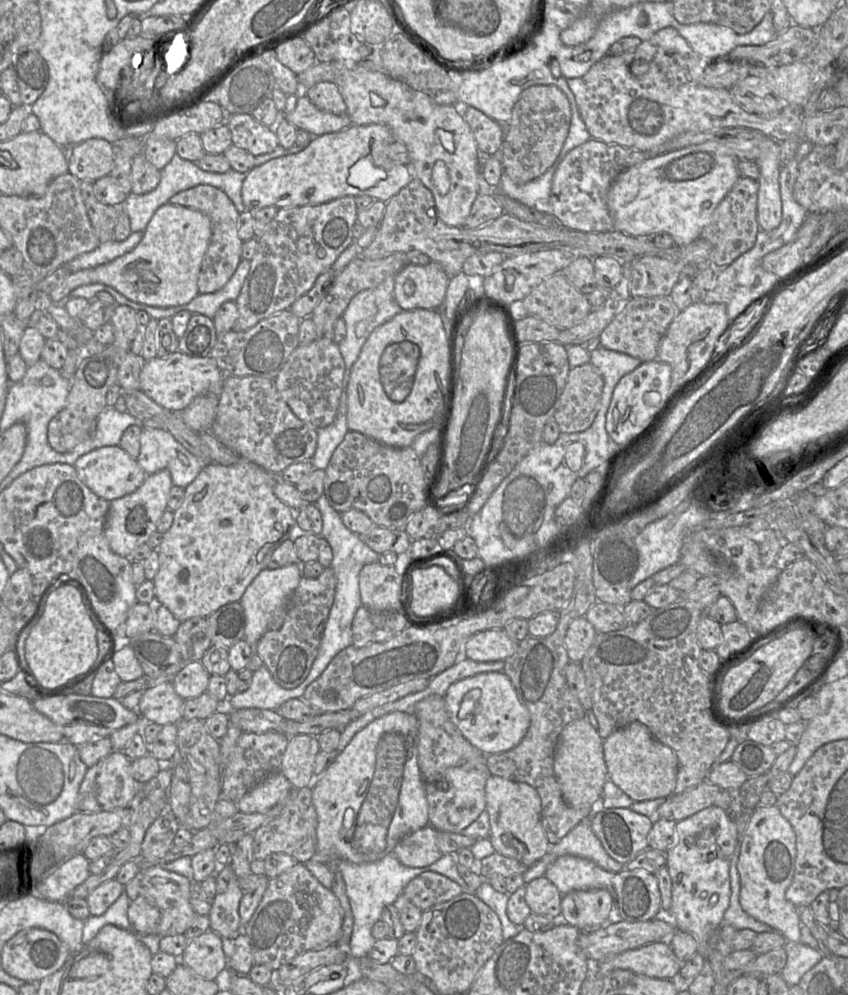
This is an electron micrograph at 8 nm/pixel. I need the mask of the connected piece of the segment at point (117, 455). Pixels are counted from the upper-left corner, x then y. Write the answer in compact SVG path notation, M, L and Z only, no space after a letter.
M120 445L104 446L80 456L74 463L79 479L99 497L112 501L134 492L145 481L147 474Z

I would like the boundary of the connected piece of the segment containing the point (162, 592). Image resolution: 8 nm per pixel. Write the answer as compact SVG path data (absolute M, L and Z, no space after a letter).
M242 457L237 463L229 466L209 462L205 464L194 481L185 488L183 503L174 511L174 520L170 529L164 534L158 549L153 549L158 550L160 562L160 568L153 579L155 603L166 606L174 617L181 622L194 617L208 617L220 607L230 602L239 601L255 577L267 568L274 550L287 539L294 541L296 533L302 533L296 530L296 512L274 494L271 488L271 472Z

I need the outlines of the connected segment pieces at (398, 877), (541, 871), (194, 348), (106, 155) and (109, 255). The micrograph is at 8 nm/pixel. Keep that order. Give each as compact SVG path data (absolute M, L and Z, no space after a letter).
M392 851L382 859L371 863L355 864L347 860L337 860L325 864L318 861L318 859L310 859L305 863L305 866L312 875L328 889L332 887L334 872L338 870L342 874L354 918L349 943L349 956L360 959L369 956L376 941L372 936L372 927L380 920L383 908L386 905L393 904L397 897L402 894L405 886L421 873L428 871L437 872L459 884L464 893L475 893L468 888L468 885L460 876L457 861L457 853L449 853L443 854L439 860L431 865L411 868L401 864Z
M599 802L597 806L592 808L592 812L587 818L583 819L559 842L551 845L546 855L522 875L525 885L536 878L544 876L549 866L557 858L564 855L585 858L608 872L618 873L622 871L625 865L608 855L601 841L592 830L592 818L603 809L607 808L600 807Z
M193 313L186 331L178 340L178 350L193 357L210 355L217 341L217 333L211 318Z
M90 138L67 149L68 172L80 181L95 181L109 175L114 160L113 144Z
M142 231L131 232L128 238L123 241L112 239L99 243L95 249L78 255L69 261L66 266L71 272L77 272L108 263L111 259L131 251L140 242L143 234Z

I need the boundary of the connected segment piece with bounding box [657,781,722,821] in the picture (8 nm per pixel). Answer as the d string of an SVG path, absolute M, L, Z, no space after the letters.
M703 781L682 793L673 793L658 807L657 817L674 821L686 819L712 806L721 790L717 785Z

